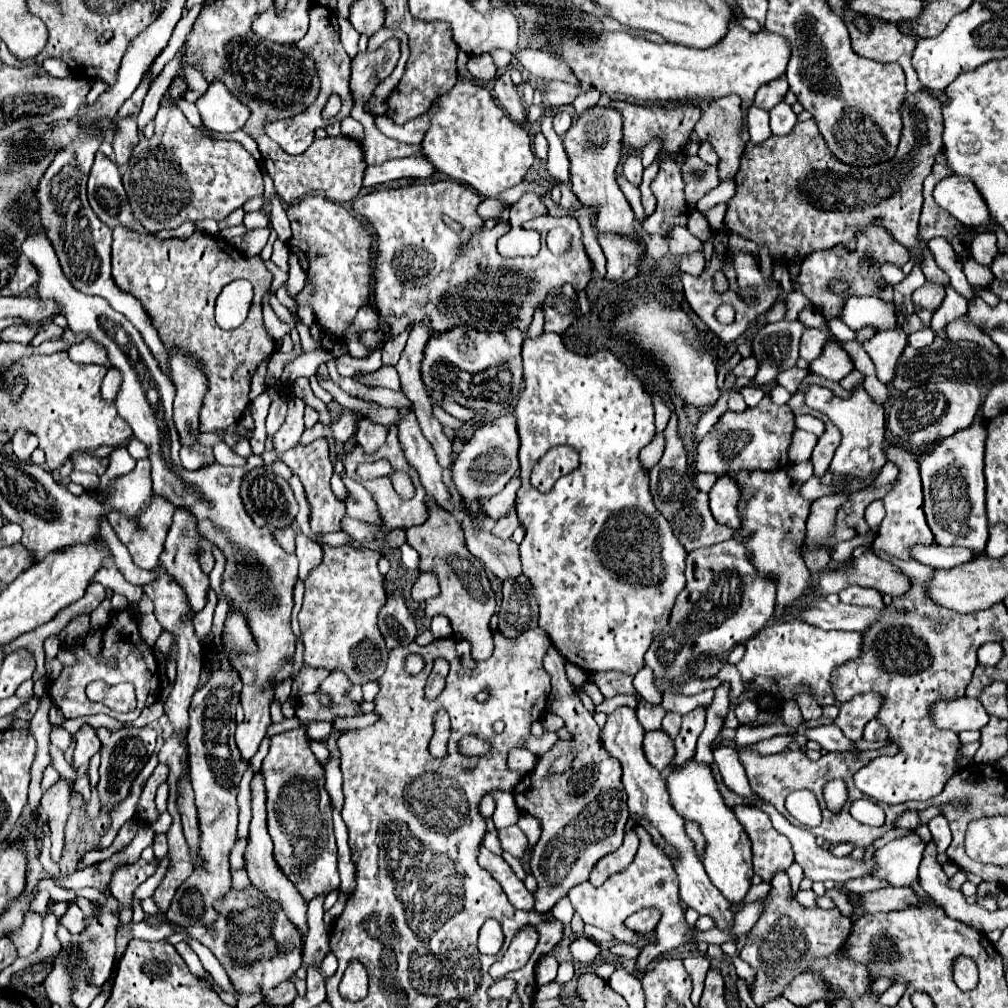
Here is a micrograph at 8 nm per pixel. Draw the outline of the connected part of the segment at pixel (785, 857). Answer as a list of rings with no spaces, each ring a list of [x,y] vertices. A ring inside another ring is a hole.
[[[736,805],[732,811],[752,841],[754,873],[760,875],[764,883],[770,883],[778,871],[786,871],[794,863],[794,853],[788,837],[778,833],[772,827],[768,815],[758,807]]]

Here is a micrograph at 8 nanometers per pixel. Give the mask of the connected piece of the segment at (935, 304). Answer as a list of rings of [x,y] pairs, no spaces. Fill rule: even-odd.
[[[924,283],[920,289],[914,291],[912,295],[912,301],[914,305],[920,305],[920,307],[926,307],[930,311],[936,311],[942,301],[946,297],[946,291],[942,285],[936,285],[936,283]]]

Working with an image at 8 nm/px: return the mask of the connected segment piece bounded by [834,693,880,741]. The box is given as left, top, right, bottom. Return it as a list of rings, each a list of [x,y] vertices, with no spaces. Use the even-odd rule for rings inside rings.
[[[864,693],[864,695],[856,695],[852,701],[844,703],[840,707],[840,713],[836,717],[836,725],[842,729],[842,733],[852,739],[858,741],[862,737],[864,725],[876,717],[880,709],[880,699],[872,693]]]

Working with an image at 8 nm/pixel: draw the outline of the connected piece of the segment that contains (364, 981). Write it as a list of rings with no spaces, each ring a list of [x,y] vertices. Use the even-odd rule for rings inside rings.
[[[350,961],[340,981],[340,995],[352,1003],[362,1001],[368,995],[368,973],[360,961]]]

